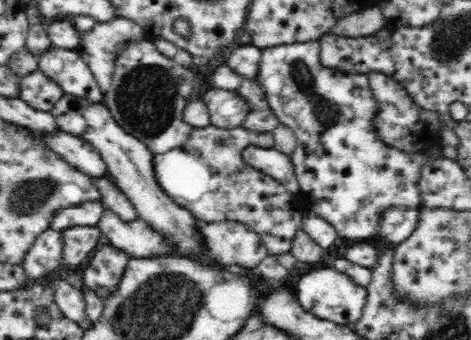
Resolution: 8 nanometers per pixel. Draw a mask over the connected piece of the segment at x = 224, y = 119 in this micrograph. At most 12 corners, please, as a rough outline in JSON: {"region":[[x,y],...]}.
{"region":[[232,90],[204,93],[210,124],[238,128],[248,117],[248,100]]}

